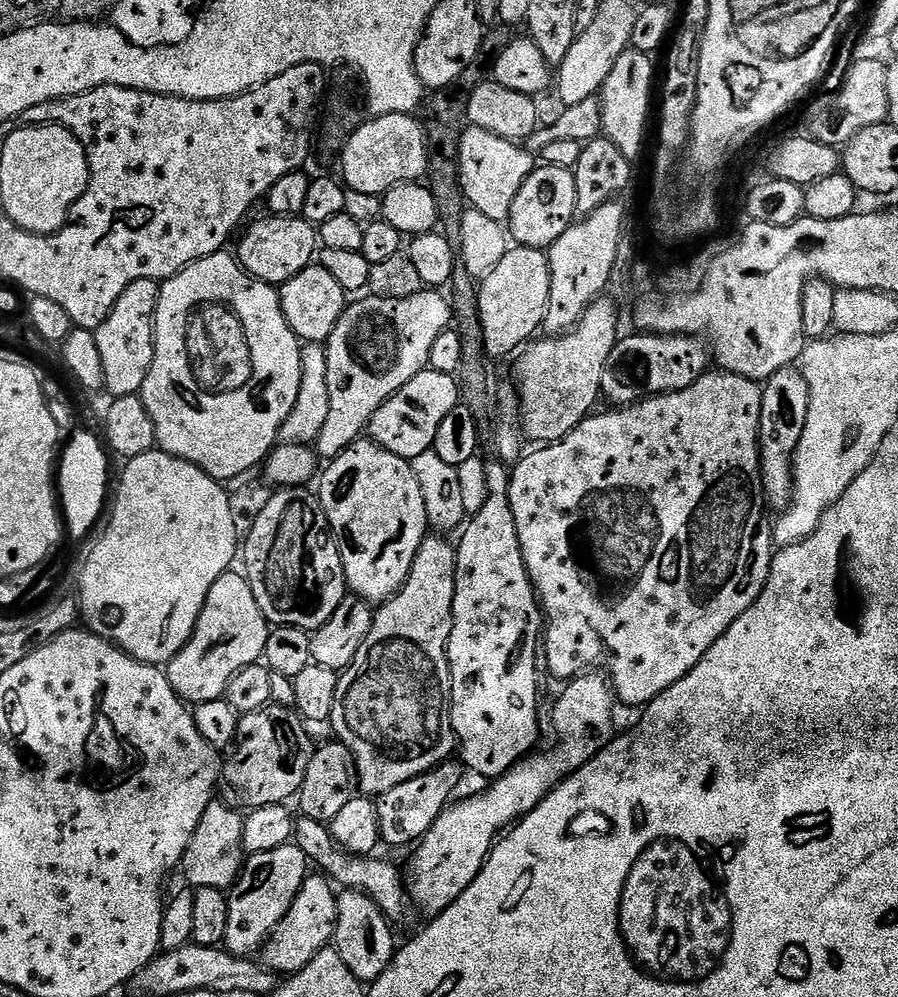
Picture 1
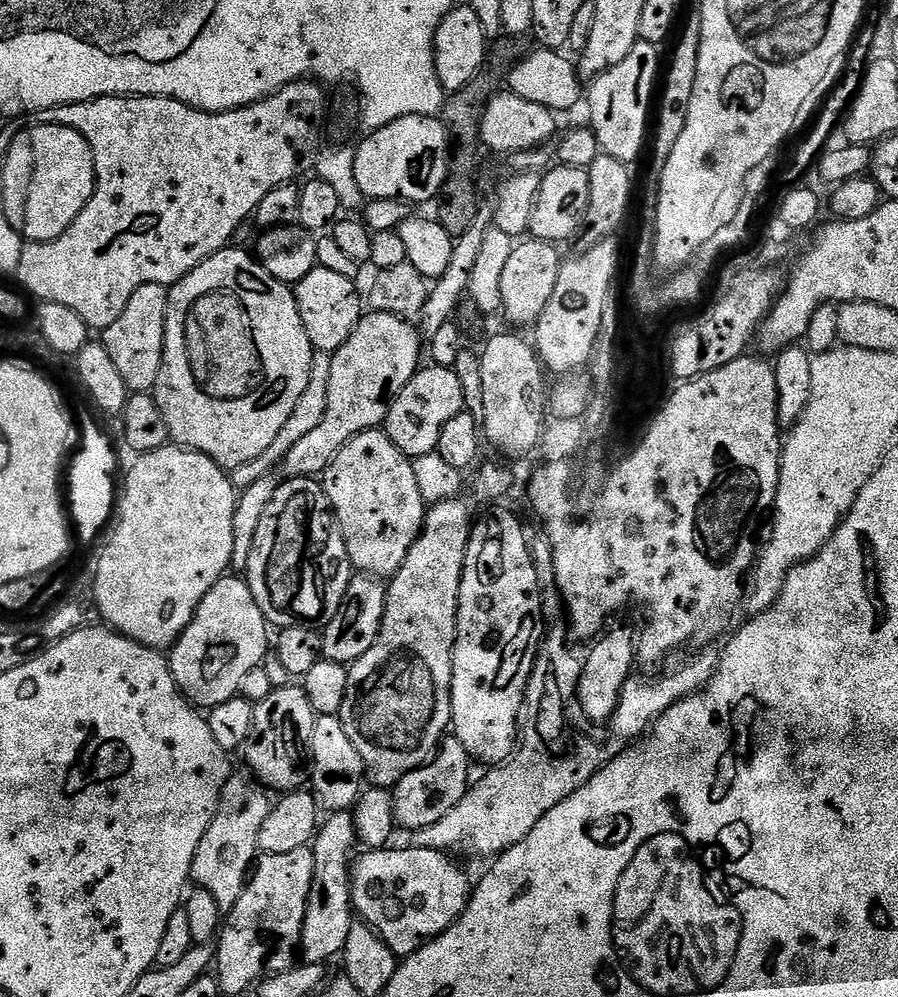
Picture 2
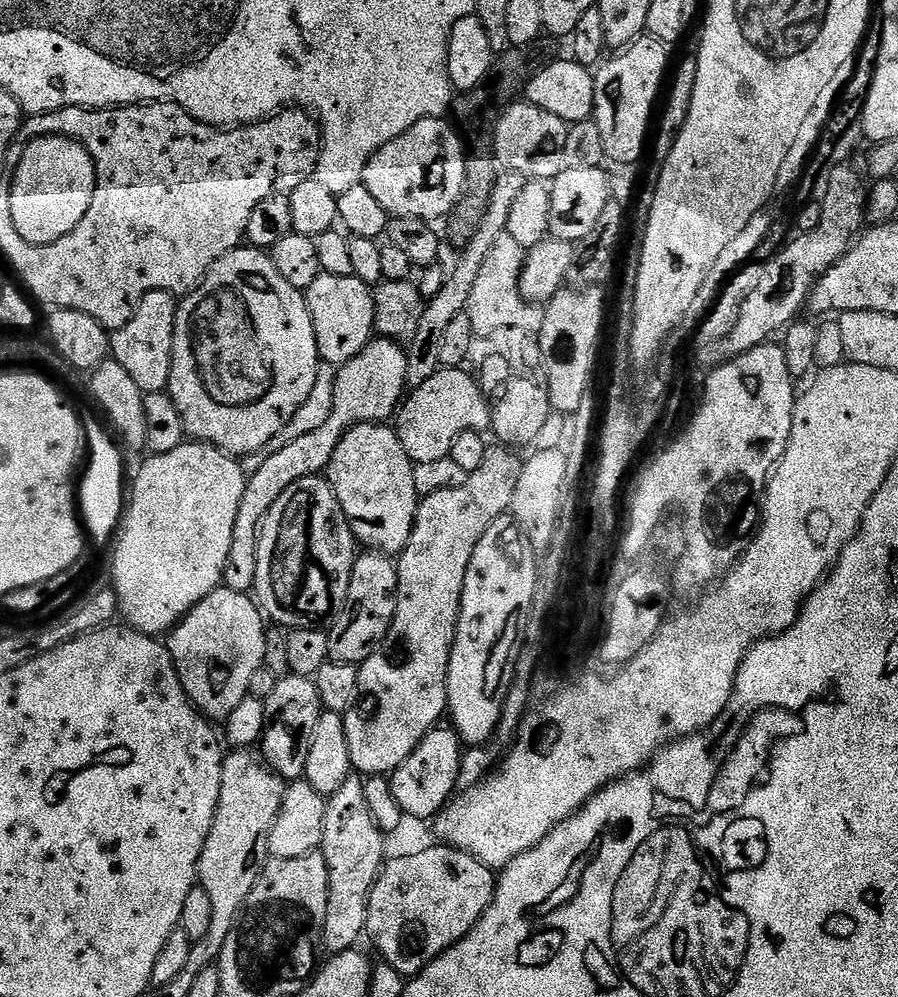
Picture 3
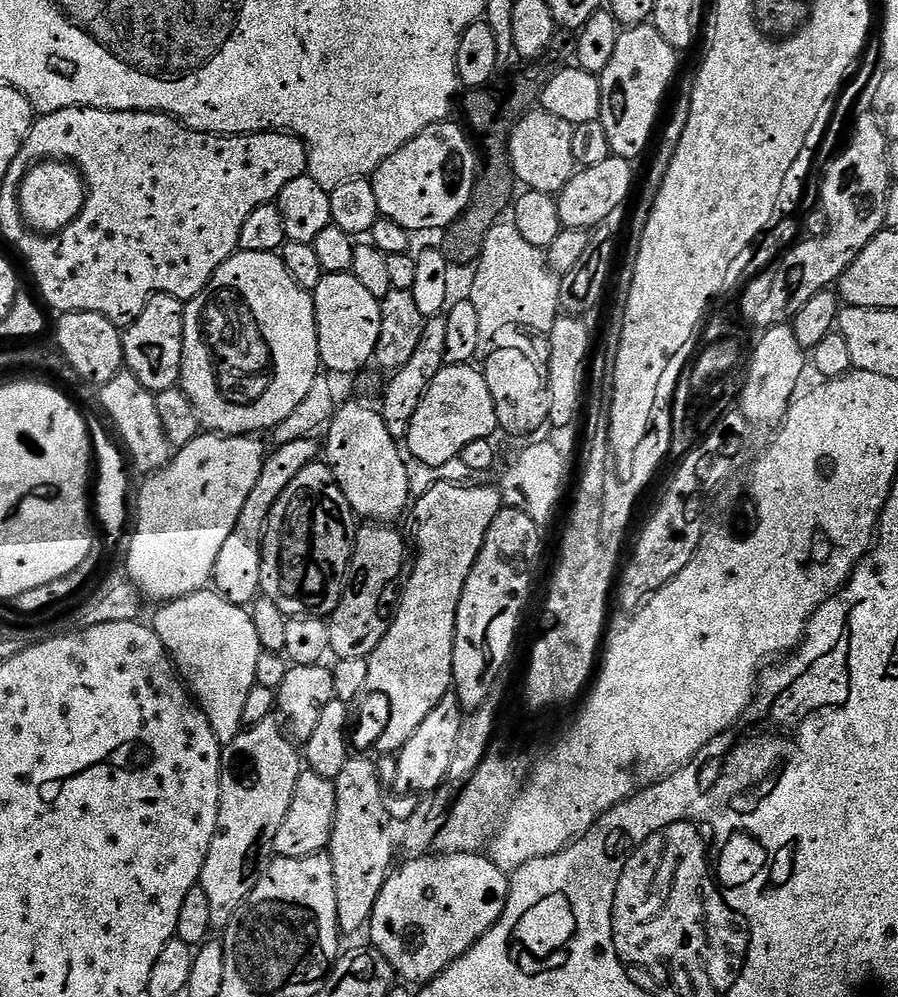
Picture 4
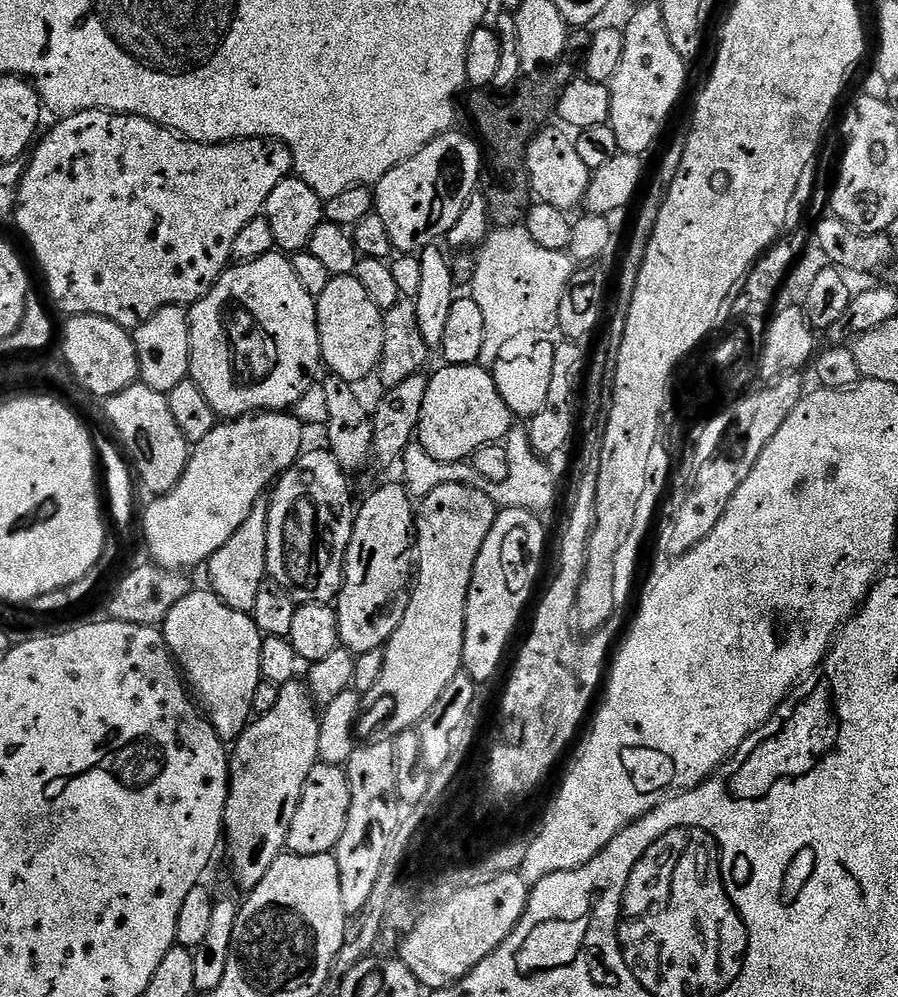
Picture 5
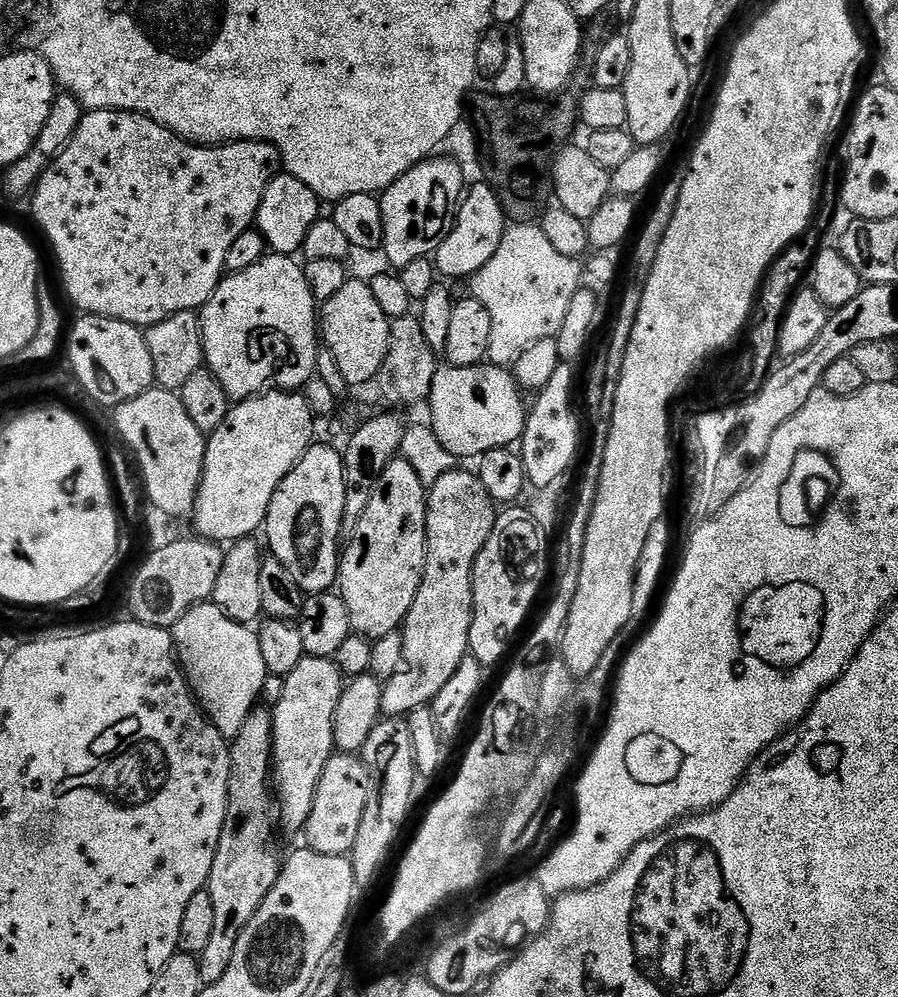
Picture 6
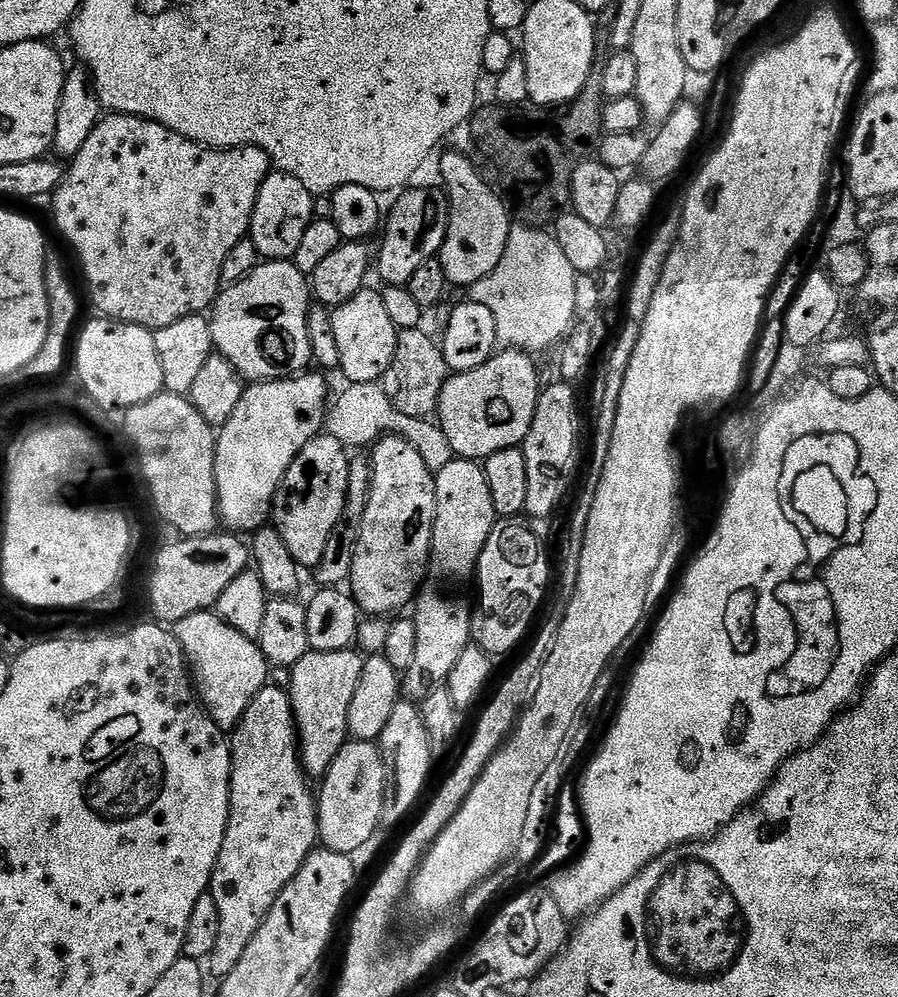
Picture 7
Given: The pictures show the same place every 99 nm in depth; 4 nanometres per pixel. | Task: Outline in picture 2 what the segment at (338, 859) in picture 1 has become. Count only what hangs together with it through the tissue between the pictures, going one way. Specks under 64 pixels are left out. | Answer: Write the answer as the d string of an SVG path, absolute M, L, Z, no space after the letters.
M389 846L364 850L352 865L352 907L361 921L380 935L398 958L414 954L423 944L438 938L463 914L472 894L473 885L468 876L451 860L448 852L429 848Z

